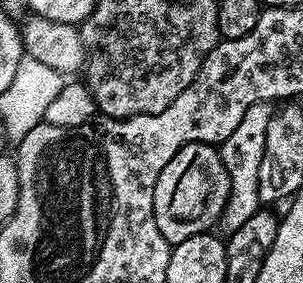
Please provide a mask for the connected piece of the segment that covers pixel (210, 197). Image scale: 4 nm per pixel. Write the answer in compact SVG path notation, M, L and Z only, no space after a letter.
M188 143L183 145L183 149L179 149L179 153L175 153L175 157L171 157L171 161L167 161L167 165L163 165L159 181L155 181L155 225L159 225L159 233L163 233L163 237L171 245L187 241L187 237L212 232L218 226L228 196L229 174L221 160L220 150L212 143Z

